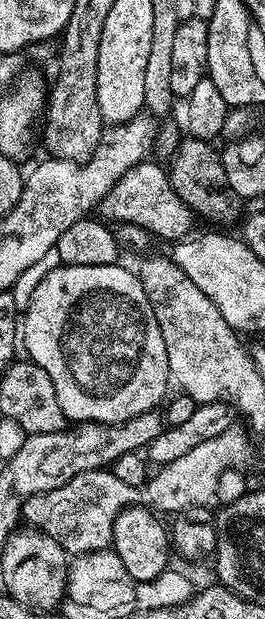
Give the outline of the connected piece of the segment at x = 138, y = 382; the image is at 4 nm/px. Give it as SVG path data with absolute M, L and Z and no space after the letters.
M121 263L108 266L57 266L34 288L30 296L30 305L25 305L24 315L20 320L20 342L25 348L25 355L48 374L52 386L56 388L56 402L60 410L70 422L89 422L91 424L123 424L145 412L155 411L167 399L166 387L171 387L170 367L168 366L168 350L164 350L164 338L160 338L160 326L156 326L156 314L152 314L152 306L148 302L148 294L144 294L142 284L133 271L122 268Z

